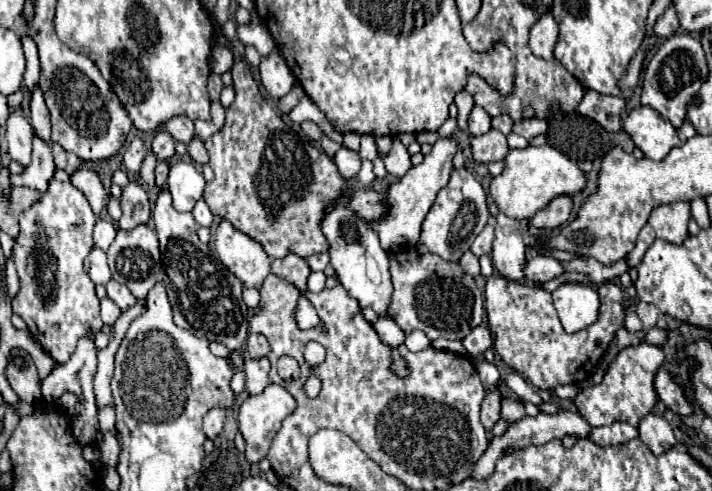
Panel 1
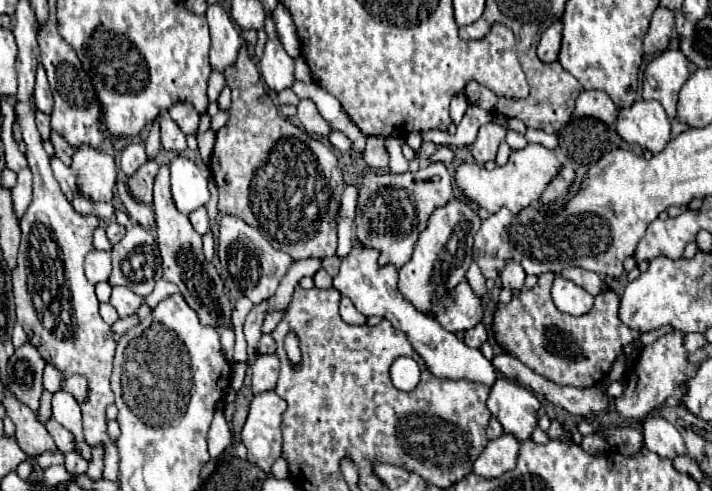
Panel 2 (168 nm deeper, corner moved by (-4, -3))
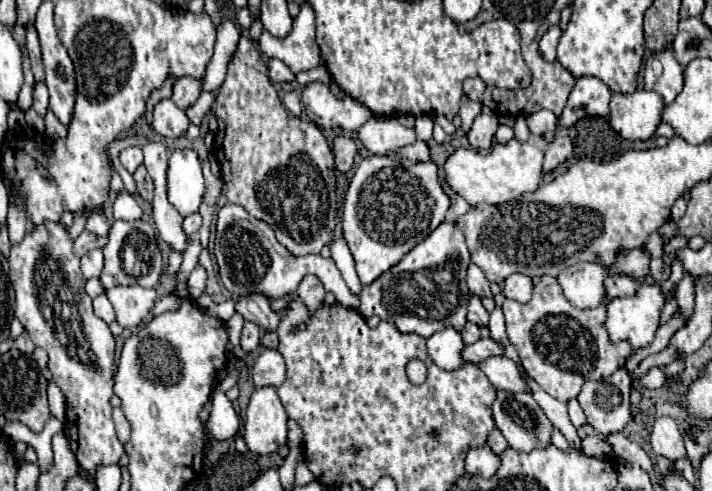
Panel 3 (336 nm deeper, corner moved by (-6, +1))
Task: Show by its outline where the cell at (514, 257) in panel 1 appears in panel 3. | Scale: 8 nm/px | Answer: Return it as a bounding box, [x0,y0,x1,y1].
[504,274,532,302]

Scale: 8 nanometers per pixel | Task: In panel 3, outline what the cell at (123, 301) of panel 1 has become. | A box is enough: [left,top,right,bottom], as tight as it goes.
[106,286,158,328]

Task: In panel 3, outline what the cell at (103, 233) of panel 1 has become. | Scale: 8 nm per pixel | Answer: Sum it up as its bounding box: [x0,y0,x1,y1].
[86,214,108,236]

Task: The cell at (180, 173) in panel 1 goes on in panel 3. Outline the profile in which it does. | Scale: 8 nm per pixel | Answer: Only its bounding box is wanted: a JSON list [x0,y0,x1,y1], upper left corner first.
[168,150,206,214]

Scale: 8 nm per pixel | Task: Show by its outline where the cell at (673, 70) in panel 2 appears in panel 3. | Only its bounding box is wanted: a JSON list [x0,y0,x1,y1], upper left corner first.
[644,48,684,104]

